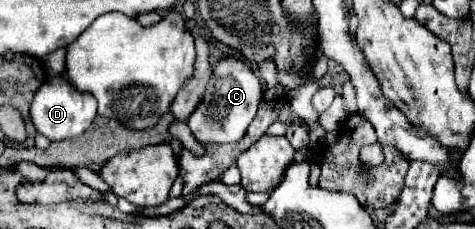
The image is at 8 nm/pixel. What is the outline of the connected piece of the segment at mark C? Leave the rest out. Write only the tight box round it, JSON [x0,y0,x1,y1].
[188,57,264,143]

